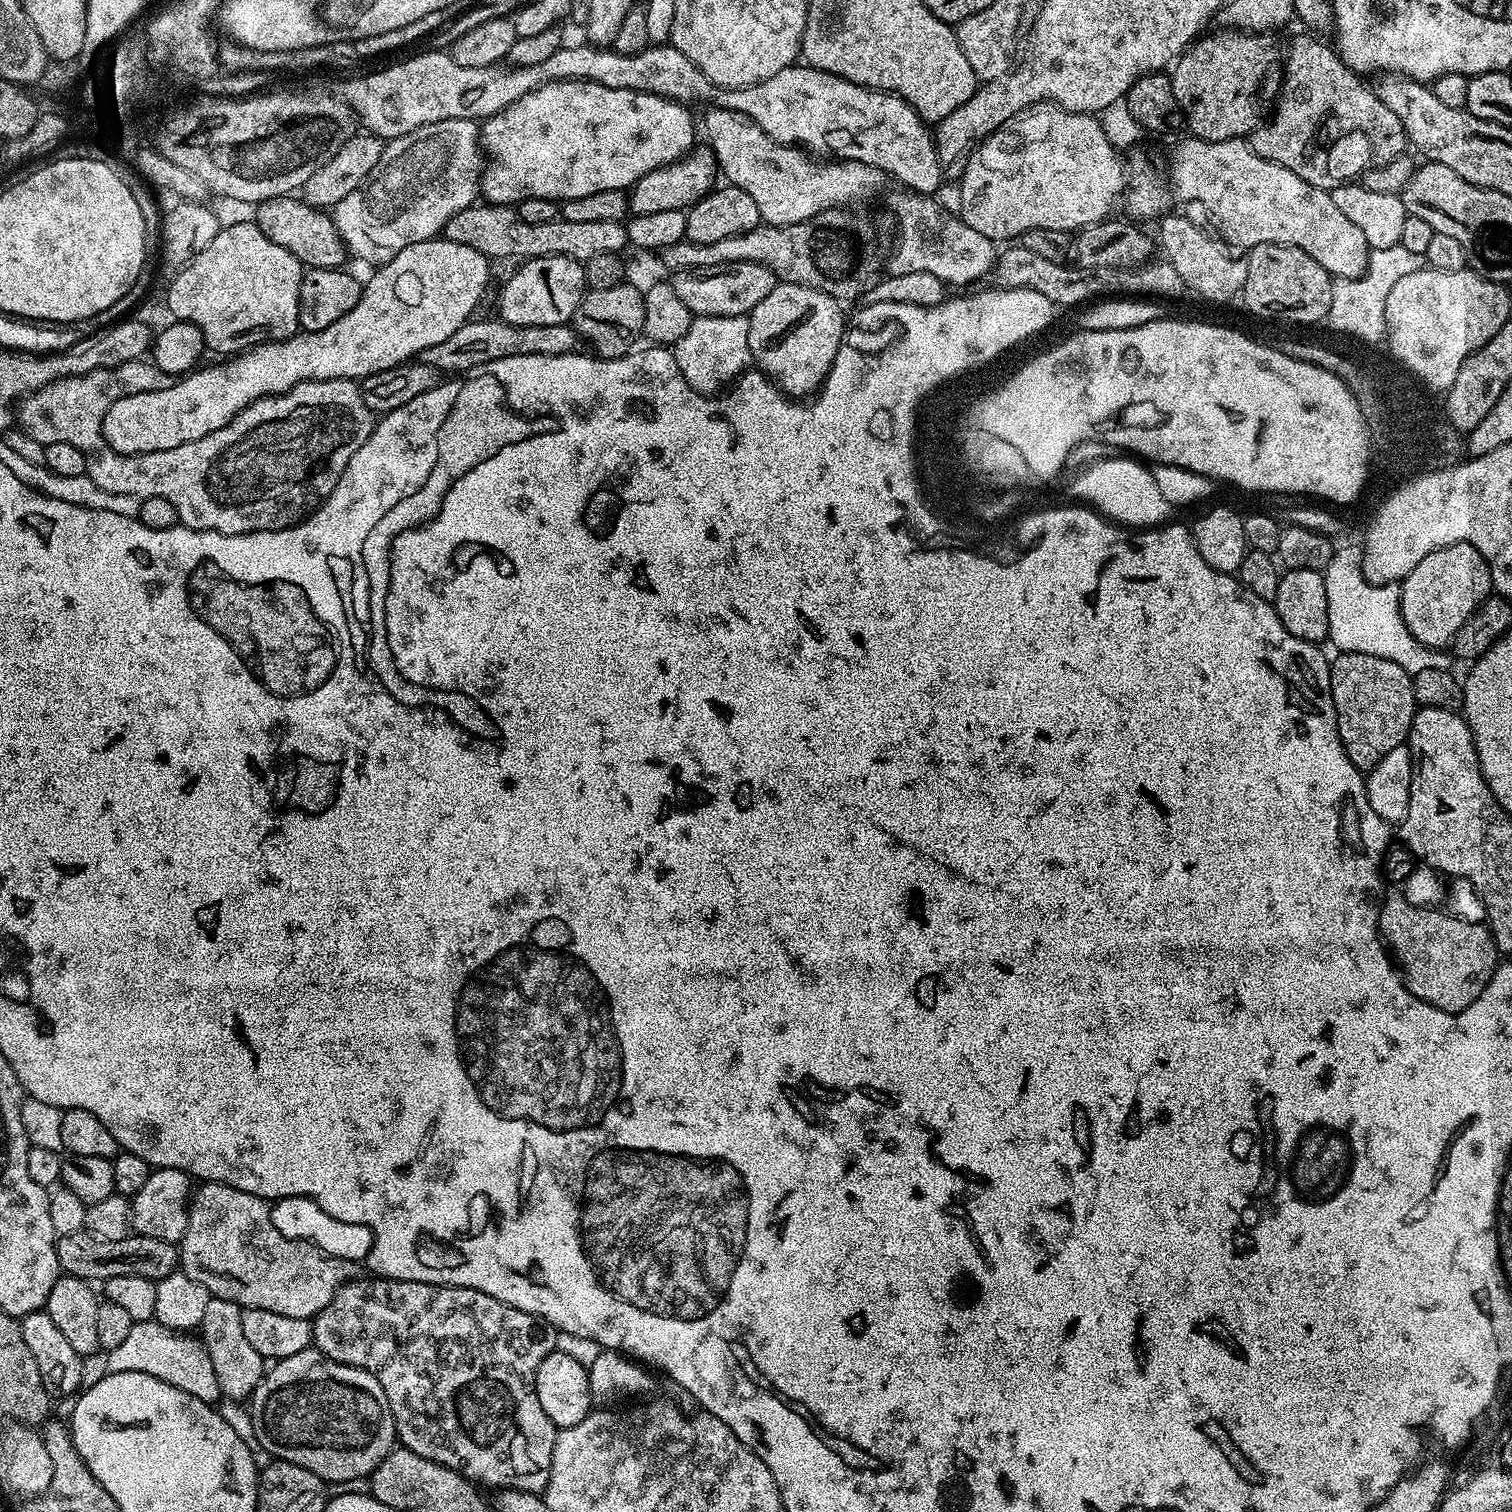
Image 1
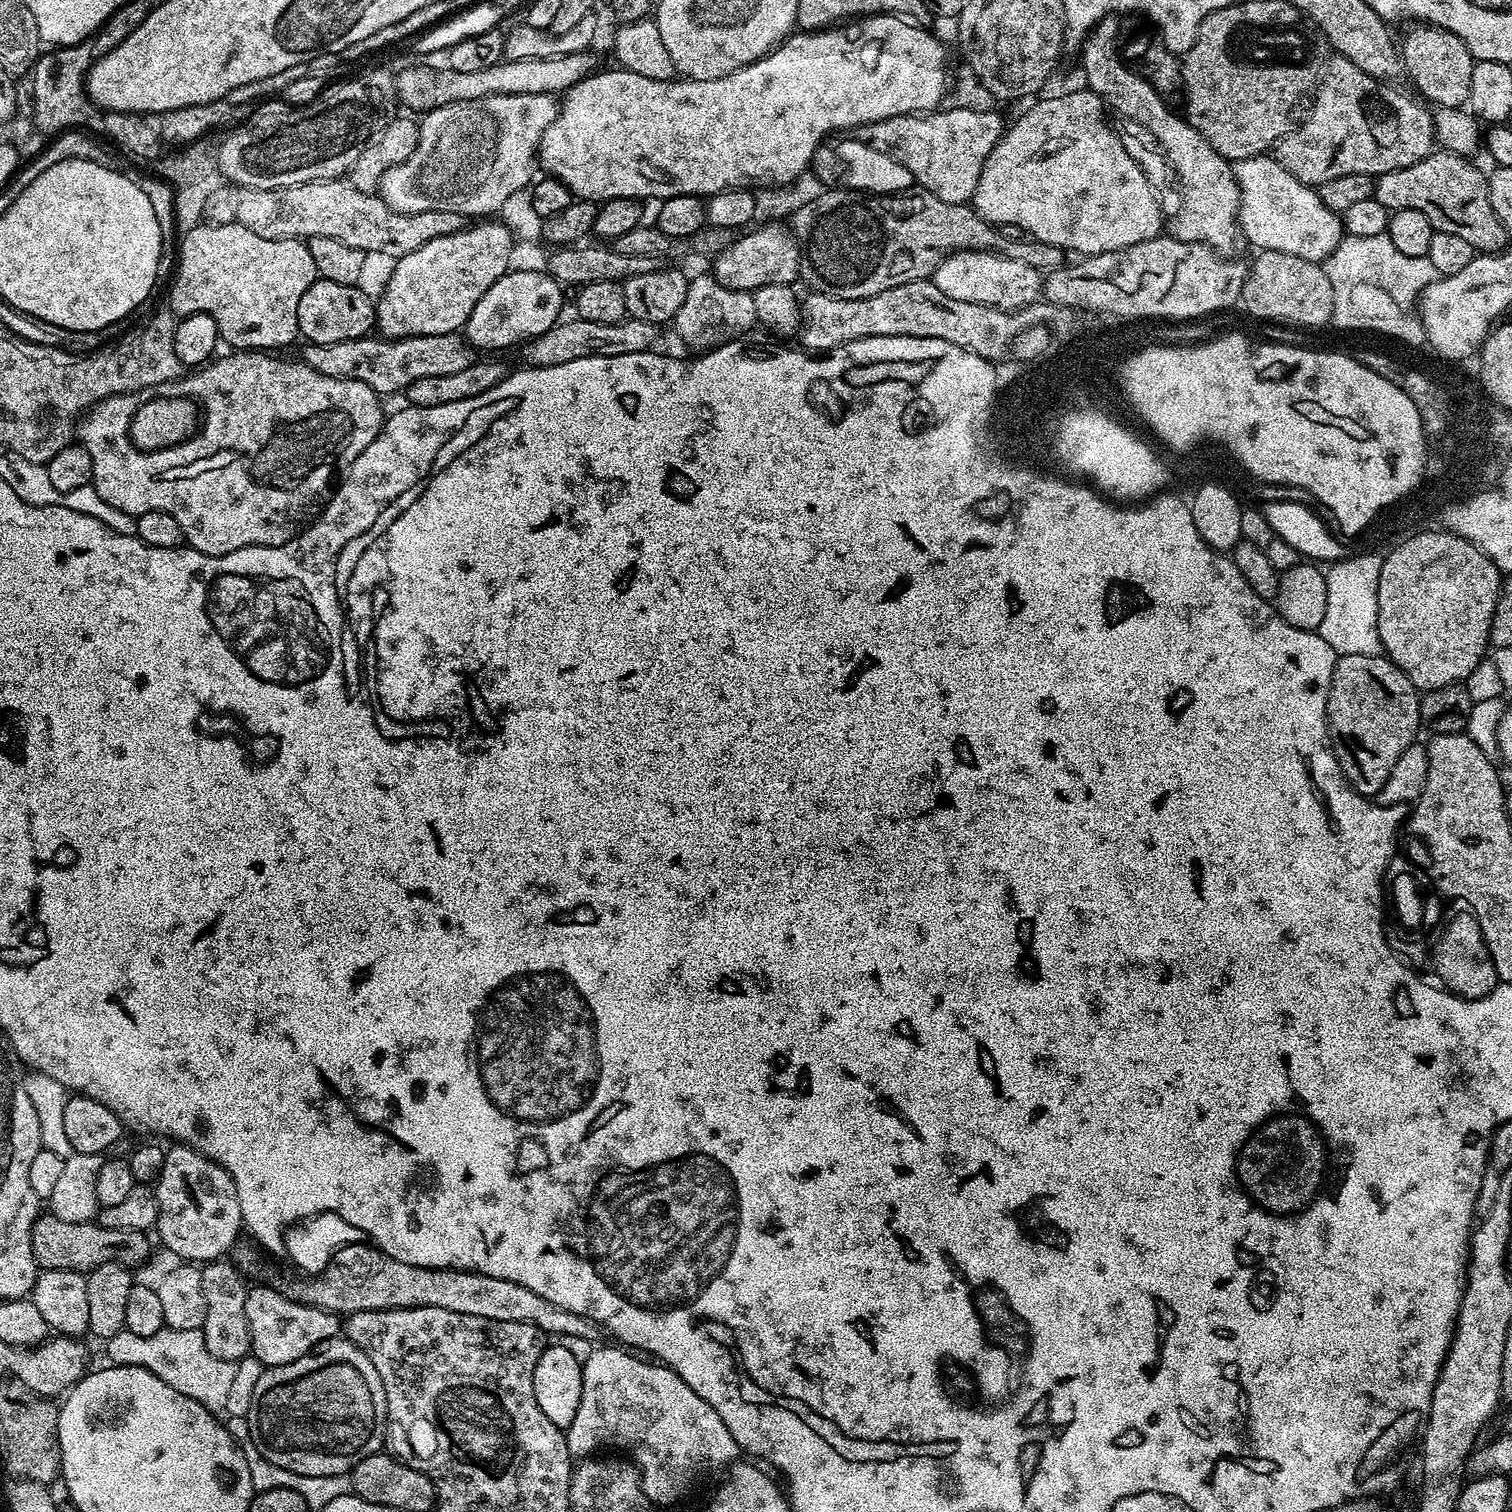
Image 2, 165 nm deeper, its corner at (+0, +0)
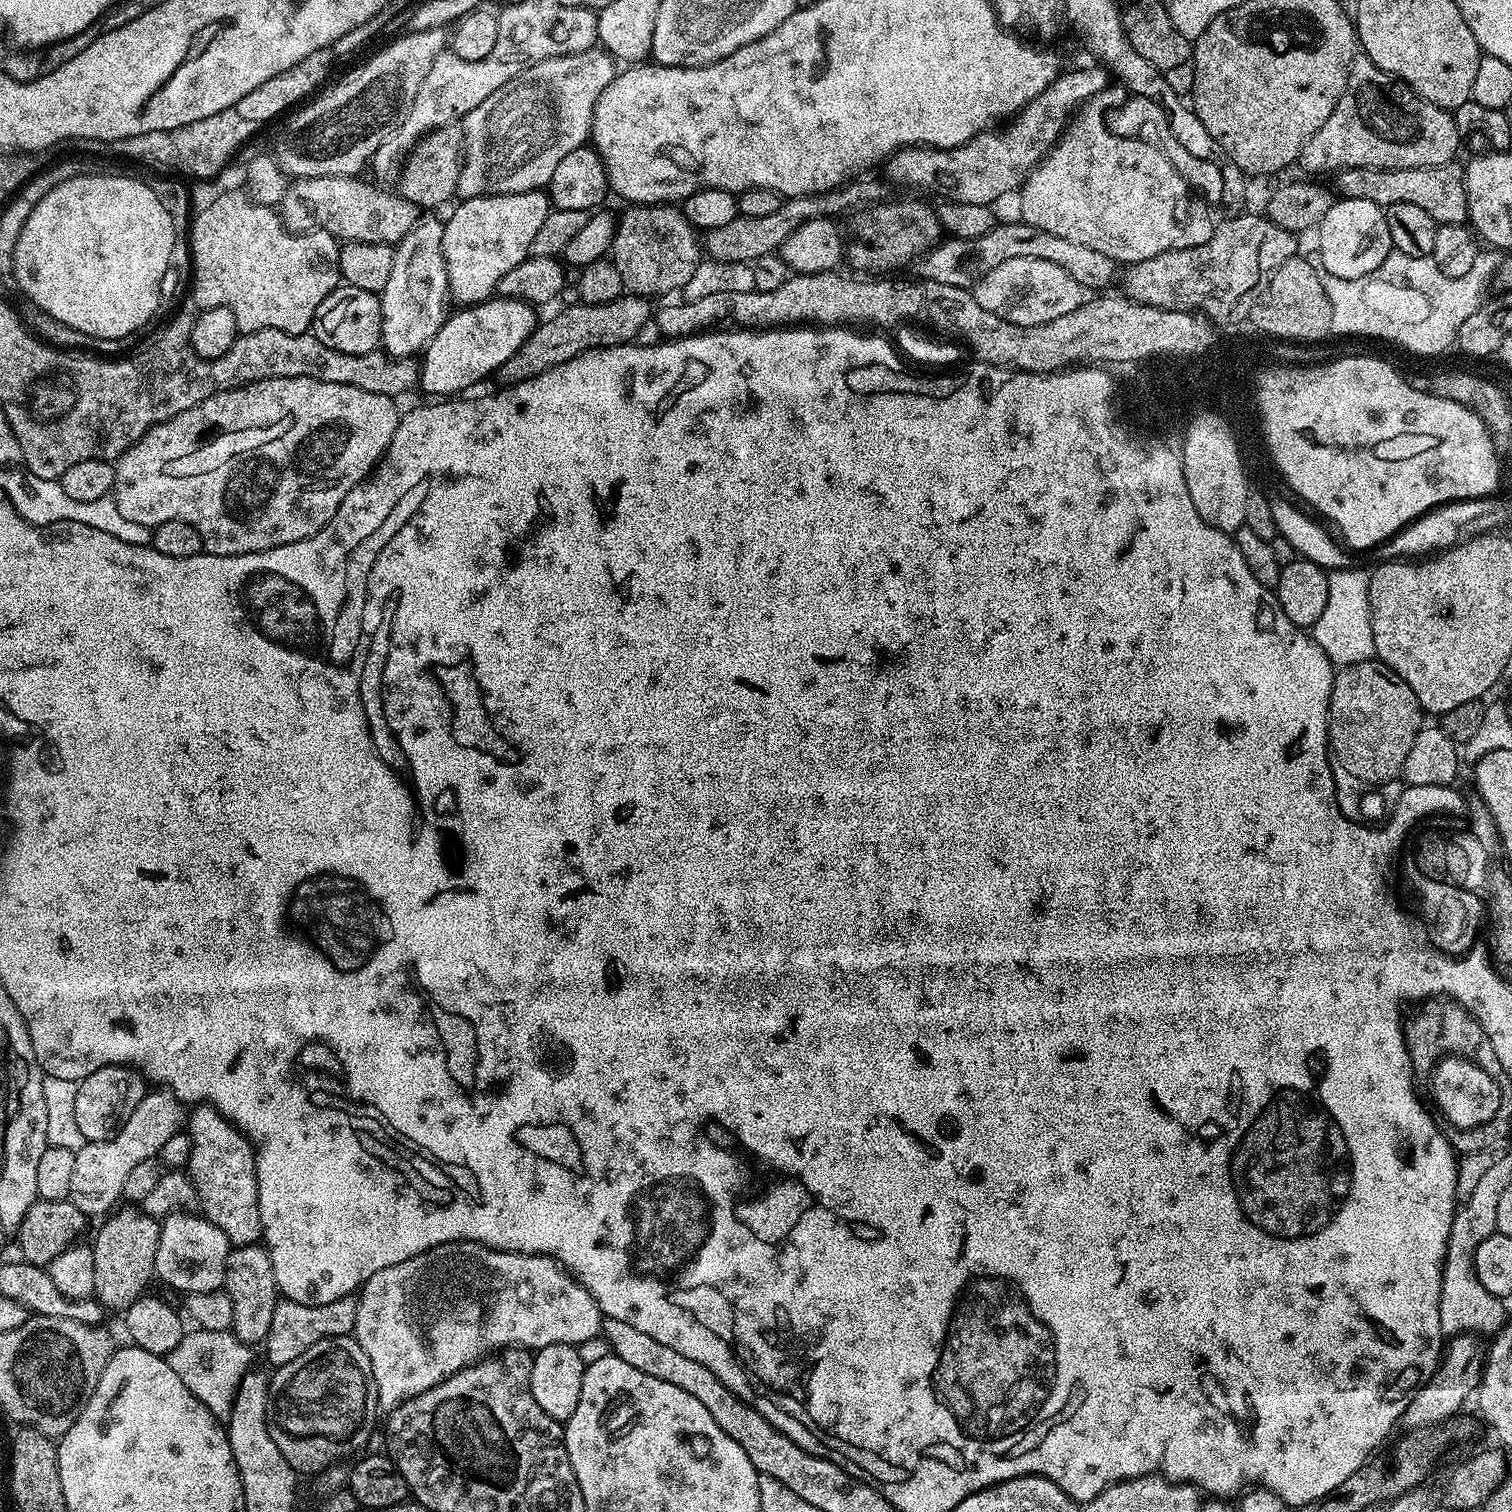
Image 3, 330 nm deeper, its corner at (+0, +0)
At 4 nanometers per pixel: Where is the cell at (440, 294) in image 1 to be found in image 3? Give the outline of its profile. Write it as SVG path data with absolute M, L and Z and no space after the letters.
M543 191L523 192L522 194L502 194L501 196L479 196L478 198L470 198L469 200L461 199L460 205L452 212L452 217L449 220L443 221L444 237L442 238L441 250L444 252L444 262L448 270L448 282L450 285L450 296L454 301L457 300L457 305L471 306L489 299L488 294L494 292L499 285L502 274L507 274L510 270L514 270L514 266L518 266L529 255L534 240L534 234L538 234L538 230L542 226L542 222L546 222L550 211L550 201Z

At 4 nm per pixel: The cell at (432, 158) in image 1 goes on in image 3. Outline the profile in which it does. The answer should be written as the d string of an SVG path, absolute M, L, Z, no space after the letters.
M604 50L550 57L549 60L529 65L500 89L478 102L478 106L466 113L458 124L462 133L462 163L455 195L469 200L479 196L535 192L548 185L558 162L562 162L562 158L566 158L570 150L583 148L589 143L592 110L602 90L612 87L612 79L618 75L618 68L615 66L617 67L613 57Z

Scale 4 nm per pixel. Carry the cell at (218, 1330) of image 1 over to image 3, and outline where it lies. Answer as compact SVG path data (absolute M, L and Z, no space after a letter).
M260 1244L233 1247L226 1258L223 1291L228 1293L234 1308L231 1333L244 1344L263 1345L270 1330L270 1318L274 1316L274 1306L278 1299L274 1266L268 1256L267 1247Z

